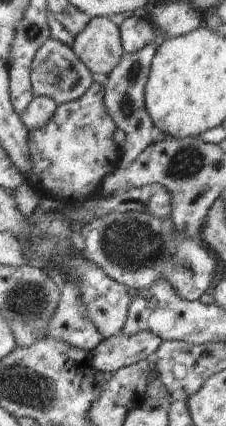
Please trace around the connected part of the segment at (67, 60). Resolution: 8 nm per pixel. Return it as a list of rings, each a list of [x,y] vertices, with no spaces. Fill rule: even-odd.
[[[51,37],[39,47],[32,60],[31,72],[32,89],[37,97],[47,97],[59,105],[81,98],[91,84],[92,72],[79,60],[72,47]]]

